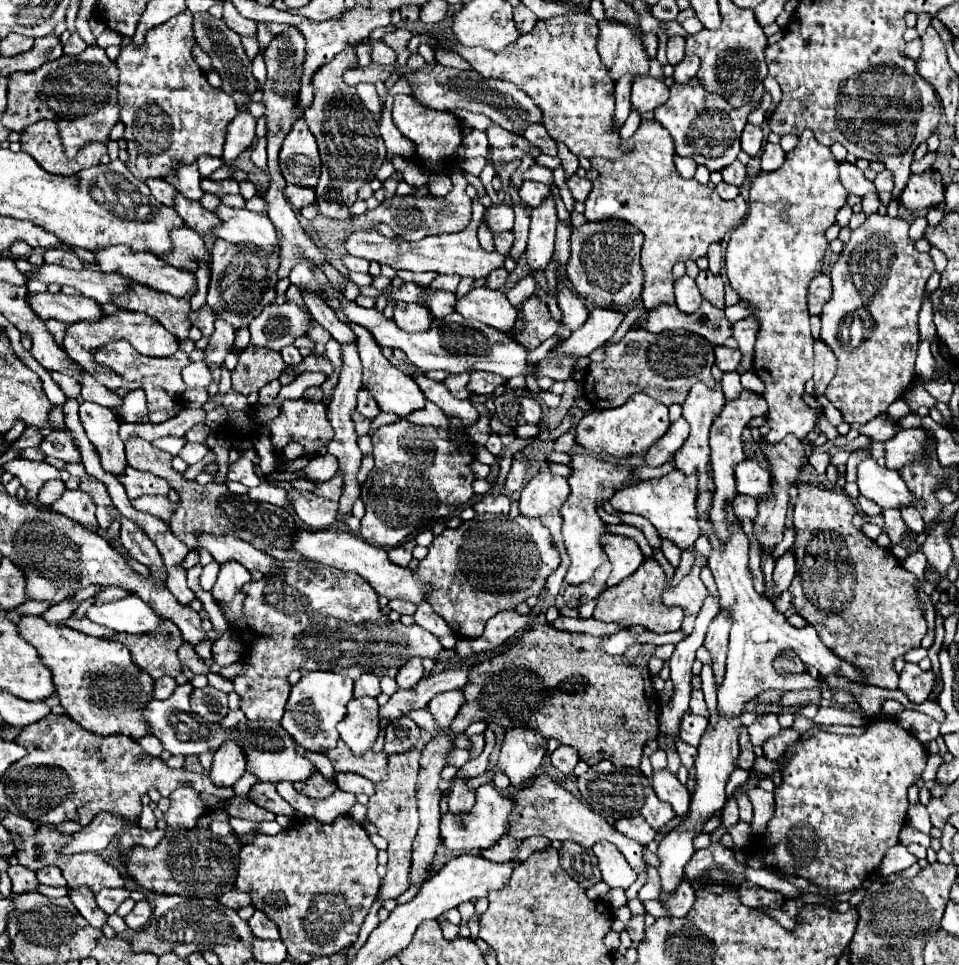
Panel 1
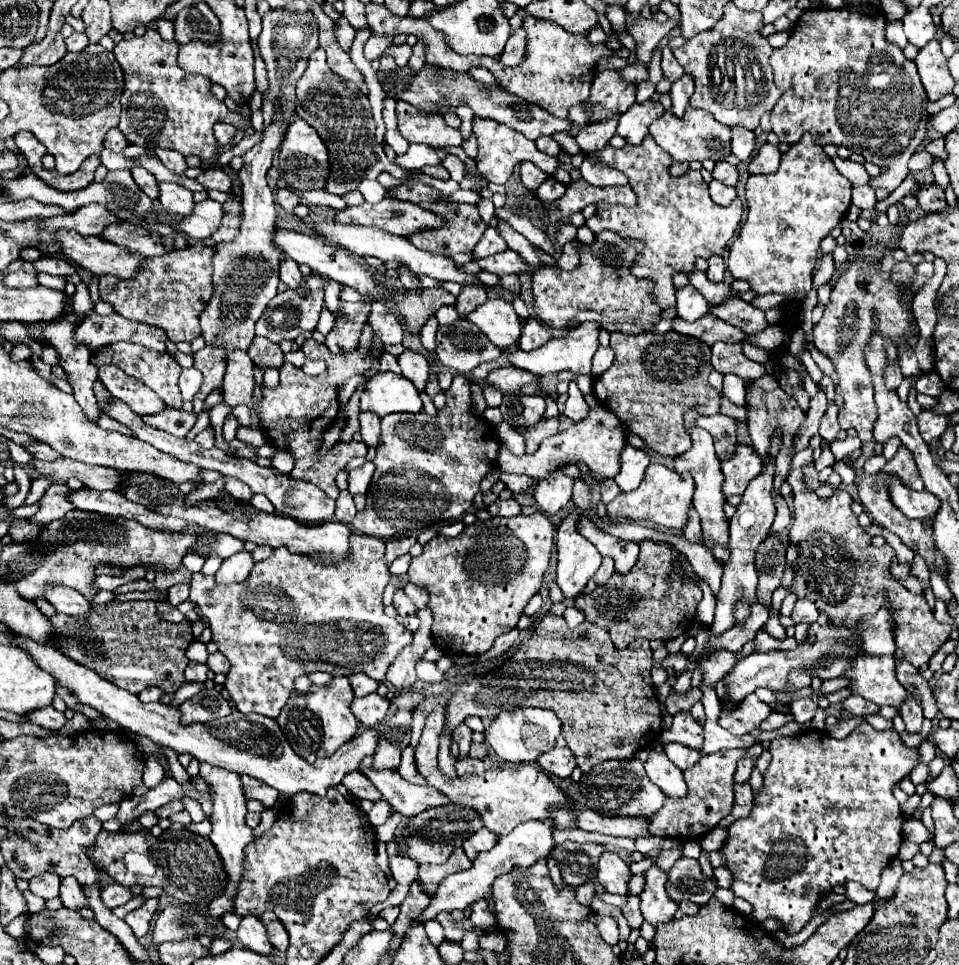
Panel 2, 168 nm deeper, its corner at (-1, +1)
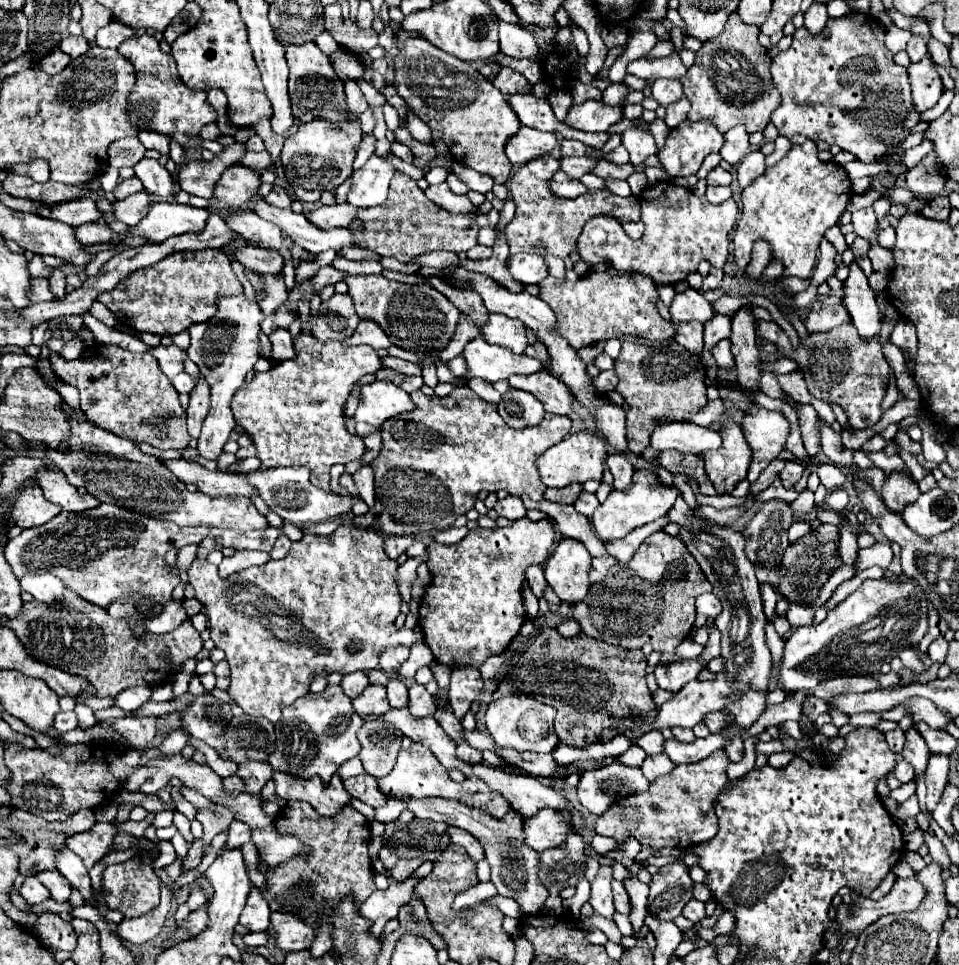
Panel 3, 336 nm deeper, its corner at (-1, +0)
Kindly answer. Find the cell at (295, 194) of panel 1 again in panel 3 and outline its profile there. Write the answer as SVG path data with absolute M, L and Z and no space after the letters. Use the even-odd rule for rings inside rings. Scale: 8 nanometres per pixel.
M278 185L272 187L272 191L266 195L266 201L270 205L276 205L276 207L290 207L290 203L292 203L292 199L286 195L286 191Z

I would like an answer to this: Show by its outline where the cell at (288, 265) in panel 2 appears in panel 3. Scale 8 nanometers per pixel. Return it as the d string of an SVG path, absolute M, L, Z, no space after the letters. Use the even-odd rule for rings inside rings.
M242 247L230 251L230 255L242 263L244 267L260 273L282 273L284 259L274 249L260 249L260 247Z

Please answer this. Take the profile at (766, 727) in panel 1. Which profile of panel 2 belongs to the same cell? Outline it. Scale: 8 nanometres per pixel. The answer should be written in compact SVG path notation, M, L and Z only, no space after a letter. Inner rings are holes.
M752 694L740 702L740 708L736 708L732 716L722 716L718 722L722 728L730 730L734 736L744 736L754 730L760 730L760 724L768 718L770 712L772 712L770 706L760 702L756 694Z

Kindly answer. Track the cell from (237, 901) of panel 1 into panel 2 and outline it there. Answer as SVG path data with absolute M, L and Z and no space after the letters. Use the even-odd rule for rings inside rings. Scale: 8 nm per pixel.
M226 894L216 896L216 898L208 904L208 914L210 914L210 916L216 916L216 918L220 918L222 914L232 912L232 910L234 910L234 900L232 900L230 896L226 896Z

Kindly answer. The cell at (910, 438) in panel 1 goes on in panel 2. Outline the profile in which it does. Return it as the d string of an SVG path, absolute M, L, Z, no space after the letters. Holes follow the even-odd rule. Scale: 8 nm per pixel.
M900 444L898 452L894 454L894 458L890 462L886 462L886 466L882 470L898 474L900 480L904 480L904 484L908 484L914 490L922 490L924 488L922 476L920 476L918 468L916 468L916 462L914 462L914 454L904 444Z

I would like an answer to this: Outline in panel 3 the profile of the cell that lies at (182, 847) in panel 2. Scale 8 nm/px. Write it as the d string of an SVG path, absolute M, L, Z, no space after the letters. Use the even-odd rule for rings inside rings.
M96 821L92 829L82 831L78 835L70 835L66 839L66 847L74 851L88 869L92 869L110 851L114 835L116 835L116 827L112 823Z

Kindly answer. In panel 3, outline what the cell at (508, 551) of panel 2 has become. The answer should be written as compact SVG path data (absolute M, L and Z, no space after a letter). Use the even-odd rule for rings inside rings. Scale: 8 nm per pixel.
M550 519L514 521L510 527L474 529L454 545L428 545L432 581L420 599L418 625L434 659L448 667L480 667L488 657L508 649L526 621L522 583L526 567L542 565L554 545Z

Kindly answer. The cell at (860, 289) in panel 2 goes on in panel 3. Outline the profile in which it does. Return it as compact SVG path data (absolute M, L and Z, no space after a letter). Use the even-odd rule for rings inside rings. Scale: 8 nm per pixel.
M840 303L840 305L824 307L820 311L810 311L804 325L810 333L818 333L818 331L828 331L832 327L840 327L844 321L850 321L850 317L844 305Z

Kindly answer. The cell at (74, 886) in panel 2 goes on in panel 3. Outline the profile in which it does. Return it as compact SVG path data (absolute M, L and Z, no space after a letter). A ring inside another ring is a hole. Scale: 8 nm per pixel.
M50 869L50 871L42 871L42 873L38 873L38 881L50 891L50 895L52 895L52 899L56 899L56 901L68 901L70 899L70 883L68 883L68 879L62 875L62 873L58 873L56 869Z

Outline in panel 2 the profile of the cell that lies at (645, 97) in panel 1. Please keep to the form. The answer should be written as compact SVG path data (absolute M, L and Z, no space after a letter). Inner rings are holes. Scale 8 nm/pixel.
M654 100L636 102L632 104L618 122L618 134L626 138L628 144L640 144L642 138L648 134L648 124L656 120L664 112L664 106Z

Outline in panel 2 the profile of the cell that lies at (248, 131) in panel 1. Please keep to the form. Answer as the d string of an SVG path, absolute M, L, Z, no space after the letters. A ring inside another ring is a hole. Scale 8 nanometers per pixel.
M220 122L220 124L216 124L216 128L214 128L214 136L216 136L216 140L218 140L220 146L228 146L228 144L232 142L234 134L236 134L236 128L234 128L232 124Z

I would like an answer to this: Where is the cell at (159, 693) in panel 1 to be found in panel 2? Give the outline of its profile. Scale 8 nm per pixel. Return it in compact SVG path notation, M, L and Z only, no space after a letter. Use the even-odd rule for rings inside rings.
M148 686L148 688L146 688L144 692L140 692L138 696L140 696L140 700L144 700L144 702L158 702L158 700L164 696L164 690L158 688L158 686Z

